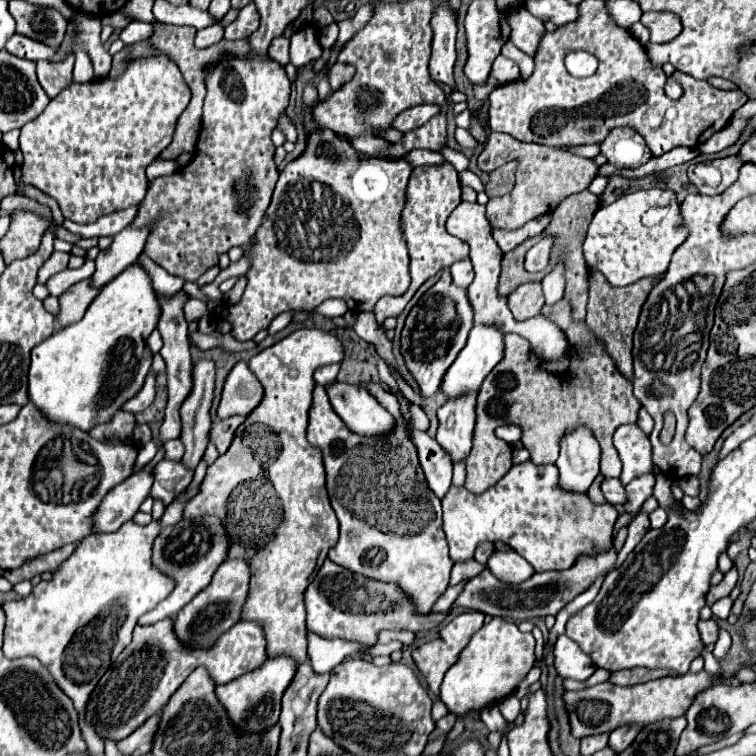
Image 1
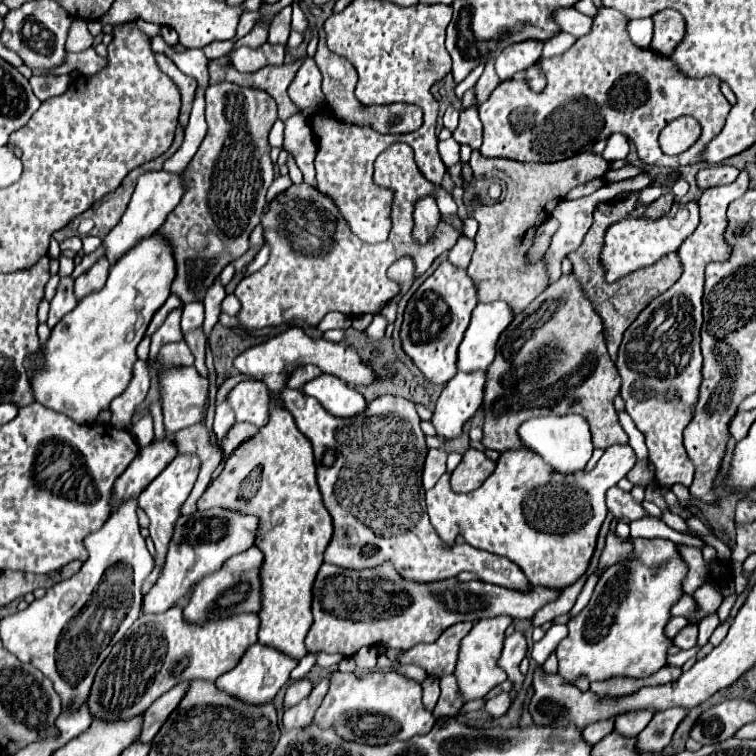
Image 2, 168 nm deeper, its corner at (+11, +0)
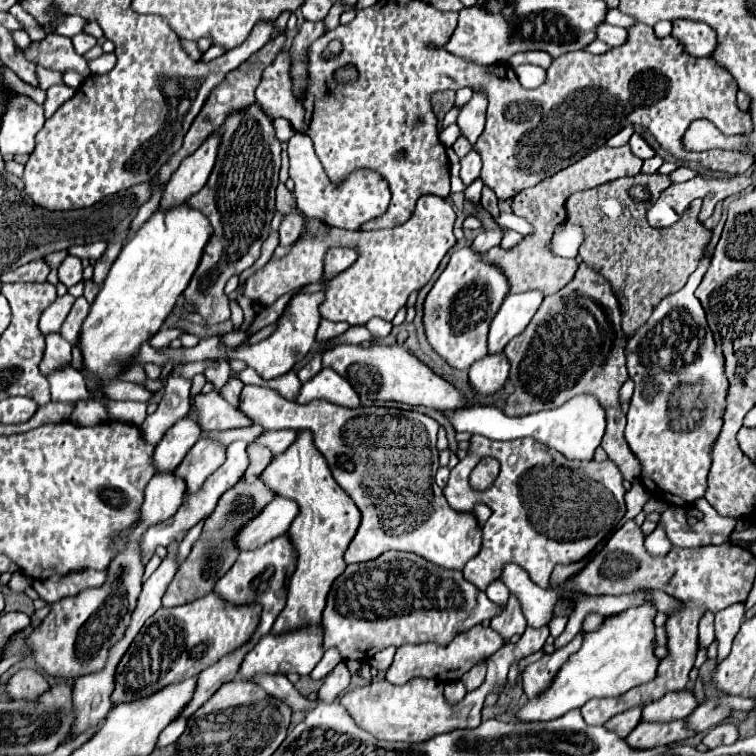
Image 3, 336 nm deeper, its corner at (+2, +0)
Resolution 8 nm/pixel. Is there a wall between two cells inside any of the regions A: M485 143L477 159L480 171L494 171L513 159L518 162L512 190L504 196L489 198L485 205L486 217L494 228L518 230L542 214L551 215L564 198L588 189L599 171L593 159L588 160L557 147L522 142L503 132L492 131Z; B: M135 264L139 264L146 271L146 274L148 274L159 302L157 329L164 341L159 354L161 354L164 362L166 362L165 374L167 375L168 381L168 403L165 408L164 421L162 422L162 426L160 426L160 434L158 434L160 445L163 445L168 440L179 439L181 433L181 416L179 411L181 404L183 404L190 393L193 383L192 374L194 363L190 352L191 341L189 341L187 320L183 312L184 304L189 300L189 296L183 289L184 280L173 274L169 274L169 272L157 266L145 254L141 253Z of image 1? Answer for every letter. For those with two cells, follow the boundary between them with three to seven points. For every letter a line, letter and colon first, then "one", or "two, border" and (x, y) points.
A: one
B: two, border (183, 289), (168, 296), (160, 292), (156, 293)

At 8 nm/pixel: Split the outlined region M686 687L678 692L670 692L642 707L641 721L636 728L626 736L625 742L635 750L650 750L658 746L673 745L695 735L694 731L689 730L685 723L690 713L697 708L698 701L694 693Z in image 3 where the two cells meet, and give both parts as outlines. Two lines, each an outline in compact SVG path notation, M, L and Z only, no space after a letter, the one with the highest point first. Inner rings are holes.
M686 687L678 692L670 692L642 707L641 721L667 723L667 721L683 720L697 708L698 701L694 693Z
M685 719L667 723L642 722L626 736L625 742L635 750L650 750L658 746L673 745L694 736L687 728Z

